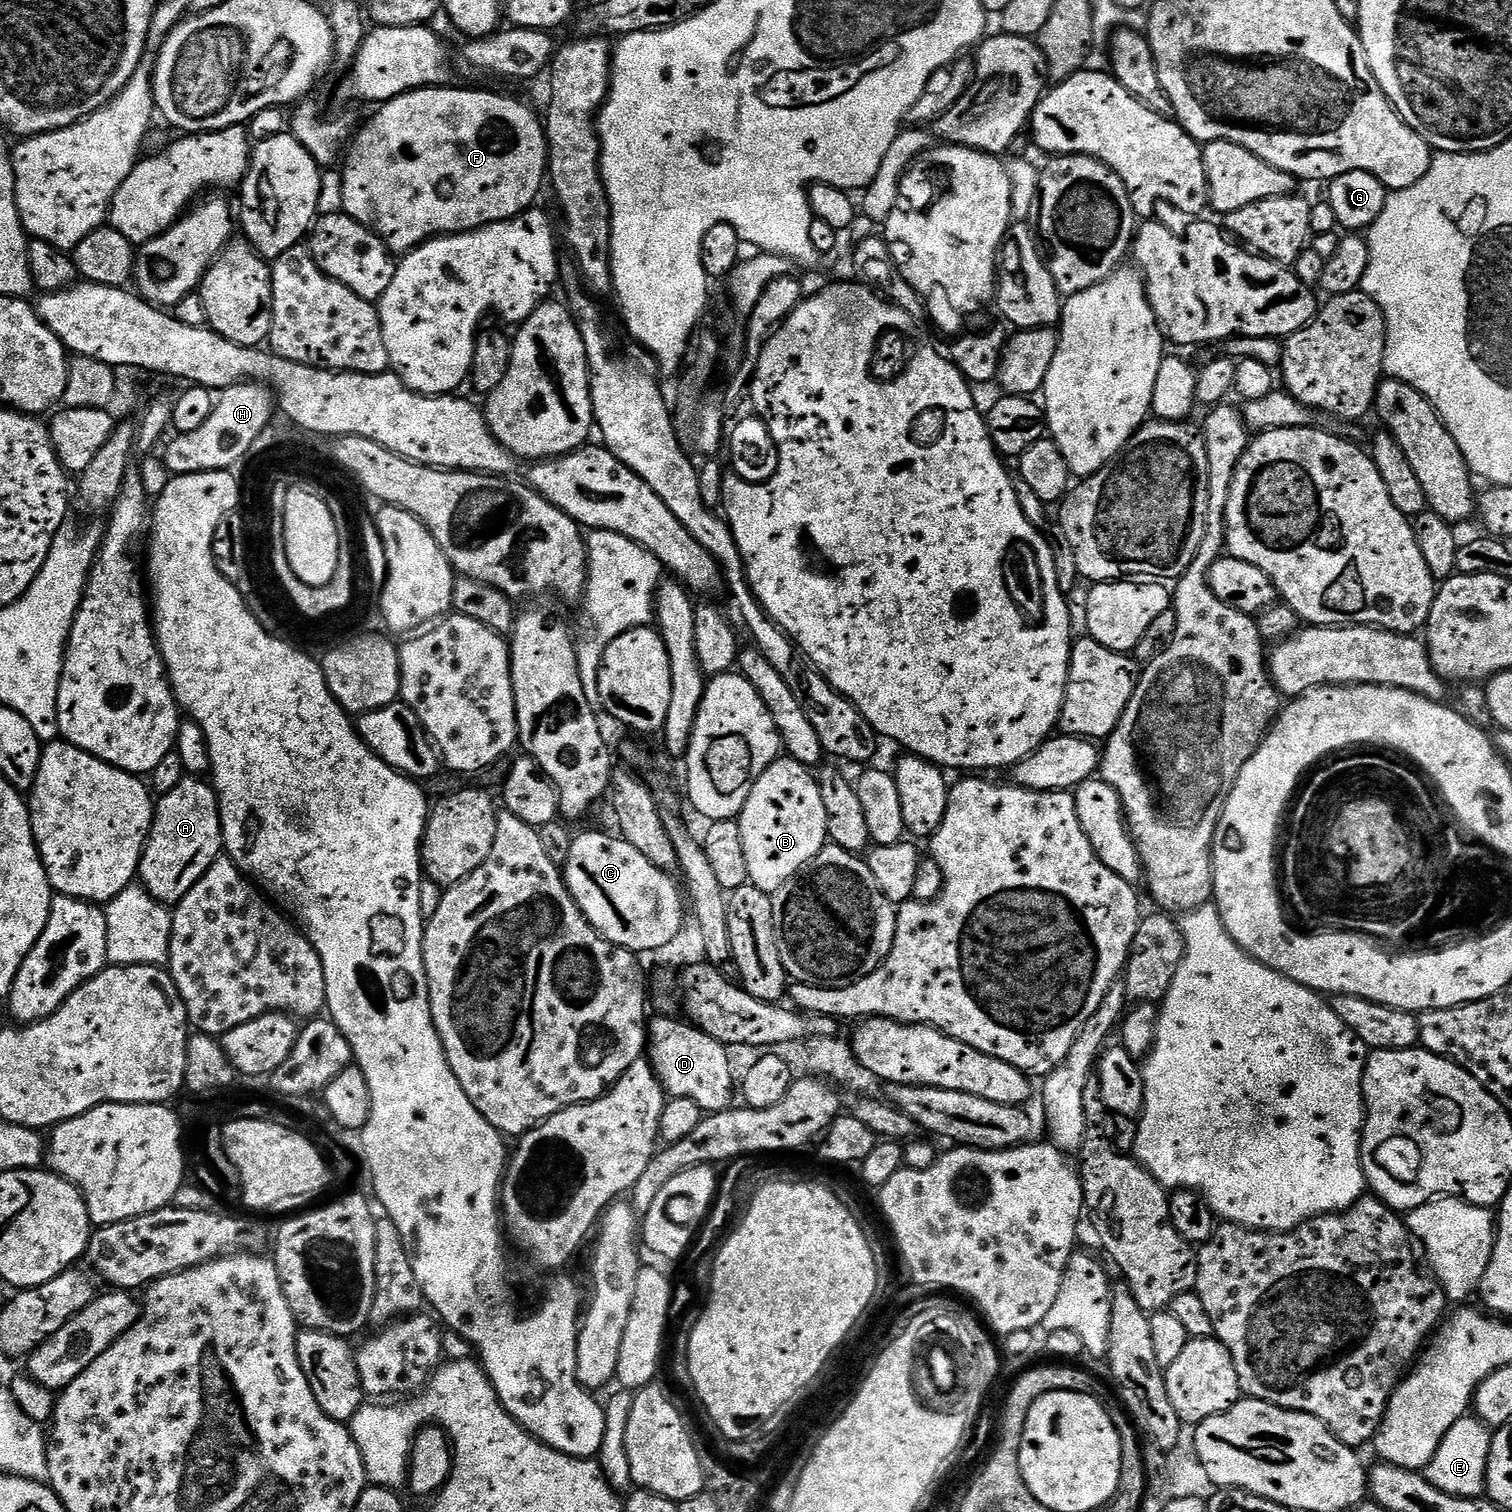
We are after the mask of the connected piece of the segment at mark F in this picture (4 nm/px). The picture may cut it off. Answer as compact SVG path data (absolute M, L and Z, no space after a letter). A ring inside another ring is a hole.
M452 87L416 88L413 92L407 92L379 105L375 109L376 113L361 128L359 125L343 157L344 177L340 180L340 196L344 199L344 205L342 205L344 215L366 226L375 236L381 236L388 251L393 254L412 252L425 240L438 236L454 236L457 232L473 232L476 228L485 228L488 224L513 220L514 217L527 212L537 203L536 195L540 192L540 183L545 183L548 167L548 137L544 134L541 117L536 117L535 110L527 108L522 101L515 100L512 96L499 96L496 92L475 92L472 88Z

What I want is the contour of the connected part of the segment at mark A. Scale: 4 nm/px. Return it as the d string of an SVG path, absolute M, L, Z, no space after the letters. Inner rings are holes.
M185 778L165 796L155 801L152 814L152 829L148 841L144 843L144 853L140 855L138 880L142 887L160 904L175 906L194 890L194 882L210 870L215 860L221 859L224 846L224 831L220 821L220 798L215 787L204 778Z

